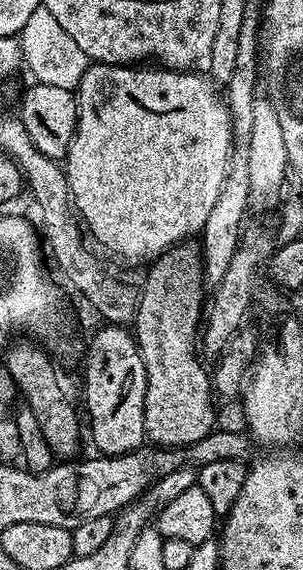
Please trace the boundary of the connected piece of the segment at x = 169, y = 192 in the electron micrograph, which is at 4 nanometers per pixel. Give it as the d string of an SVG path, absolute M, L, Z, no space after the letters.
M104 62L88 65L85 76L81 76L81 84L77 91L79 99L77 128L65 155L67 187L71 190L71 201L81 219L82 225L85 227L86 233L92 239L95 237L101 245L108 246L117 257L124 258L131 266L137 265L138 262L150 264L156 258L160 258L166 250L171 250L174 246L179 245L180 242L202 235L209 214L213 212L213 206L221 193L222 184L225 182L226 169L229 168L231 141L234 139L228 105L221 97L220 91L218 94L214 90L216 87L210 77L207 77L208 79L202 78L199 72L188 72L185 70L143 69L147 68L136 68L131 64L110 66Z

